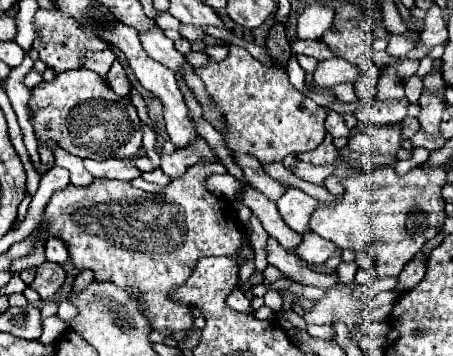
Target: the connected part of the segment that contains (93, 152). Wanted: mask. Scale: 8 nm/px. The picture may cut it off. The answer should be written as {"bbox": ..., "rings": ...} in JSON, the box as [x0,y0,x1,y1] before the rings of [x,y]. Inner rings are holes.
{"bbox":[32,69,142,161],"rings":[[[76,69],[76,71],[64,71],[56,75],[52,81],[44,81],[32,91],[32,123],[38,139],[54,139],[62,149],[66,149],[72,155],[78,157],[90,157],[94,161],[106,161],[106,159],[128,159],[134,157],[142,145],[142,121],[138,121],[136,107],[128,97],[116,95],[104,77],[88,71],[88,69]]]}

